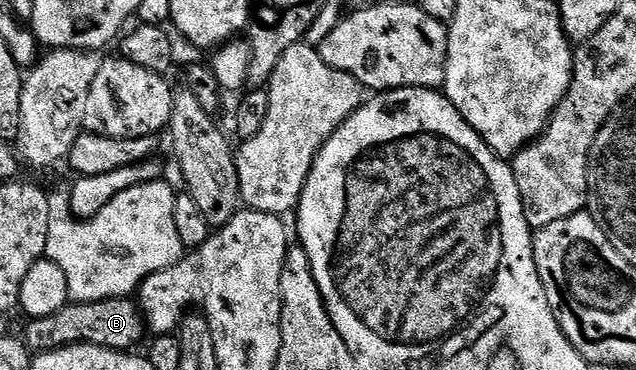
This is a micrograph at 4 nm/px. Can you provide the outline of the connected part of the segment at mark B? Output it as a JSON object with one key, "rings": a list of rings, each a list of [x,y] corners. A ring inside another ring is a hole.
{"rings":[[[130,297],[96,300],[95,303],[71,302],[49,316],[30,319],[23,338],[30,351],[53,352],[73,344],[97,345],[113,351],[132,351],[147,334],[140,307]]]}

